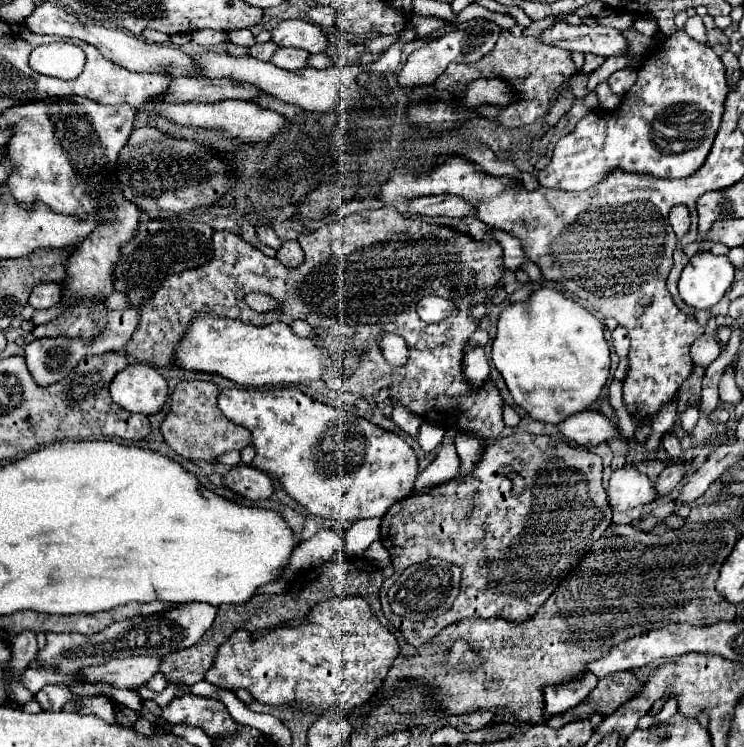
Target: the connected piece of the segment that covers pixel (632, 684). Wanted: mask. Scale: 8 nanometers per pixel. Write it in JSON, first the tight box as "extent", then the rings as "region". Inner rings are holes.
{"extent":[548,673,642,729],"region":[[[614,673],[598,681],[596,689],[584,699],[584,703],[576,705],[572,711],[550,717],[548,727],[560,729],[572,721],[588,719],[590,713],[600,713],[602,717],[616,711],[624,701],[632,699],[640,691],[642,683],[636,681],[634,673]]]}

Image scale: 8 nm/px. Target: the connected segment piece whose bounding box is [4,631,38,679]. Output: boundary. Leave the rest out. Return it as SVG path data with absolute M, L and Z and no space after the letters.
M24 631L24 633L16 635L10 641L10 653L12 653L12 659L4 667L8 667L8 671L12 671L12 675L16 675L16 679L20 679L24 669L28 669L30 661L36 659L36 653L38 653L36 633Z

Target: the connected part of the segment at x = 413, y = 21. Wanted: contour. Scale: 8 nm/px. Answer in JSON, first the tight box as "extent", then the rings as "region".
{"extent":[406,15,446,35],"region":[[[410,15],[406,27],[414,27],[418,35],[428,35],[434,33],[438,29],[442,29],[446,23],[438,17],[418,17],[418,15]]]}

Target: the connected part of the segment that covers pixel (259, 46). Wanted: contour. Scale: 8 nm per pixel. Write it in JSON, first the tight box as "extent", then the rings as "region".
{"extent":[248,41,278,61],"region":[[[268,41],[268,43],[254,43],[248,47],[248,55],[252,55],[254,59],[260,59],[260,61],[270,61],[270,57],[274,55],[274,51],[278,49],[276,43]]]}

